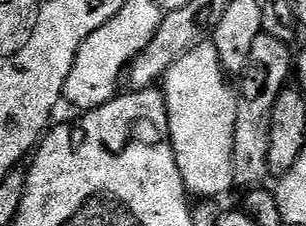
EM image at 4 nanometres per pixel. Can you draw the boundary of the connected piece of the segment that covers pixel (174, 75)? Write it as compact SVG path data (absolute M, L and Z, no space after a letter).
M209 41L195 45L195 49L191 49L191 53L179 57L179 61L175 61L175 65L171 65L171 69L166 73L163 80L163 94L167 105L167 117L169 118L169 140L175 153L175 165L179 165L179 177L183 177L186 192L193 197L198 195L201 199L213 199L216 195L227 194L229 190L234 190L235 187L233 182L233 142L235 141L235 117L237 116L237 91L234 88L229 88L228 81L230 82L227 73L221 68L219 53L214 49L212 42Z

